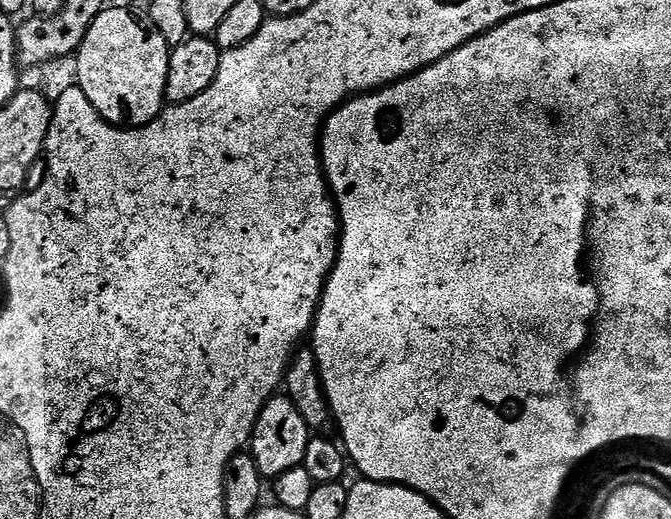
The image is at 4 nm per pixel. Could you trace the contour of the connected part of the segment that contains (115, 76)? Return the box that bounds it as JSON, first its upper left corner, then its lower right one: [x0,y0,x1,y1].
[74,7,170,128]

